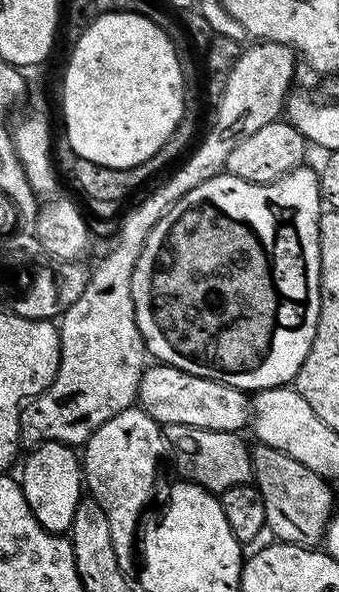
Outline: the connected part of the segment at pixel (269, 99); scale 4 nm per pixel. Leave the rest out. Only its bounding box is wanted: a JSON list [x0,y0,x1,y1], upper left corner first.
[20,40,296,446]

